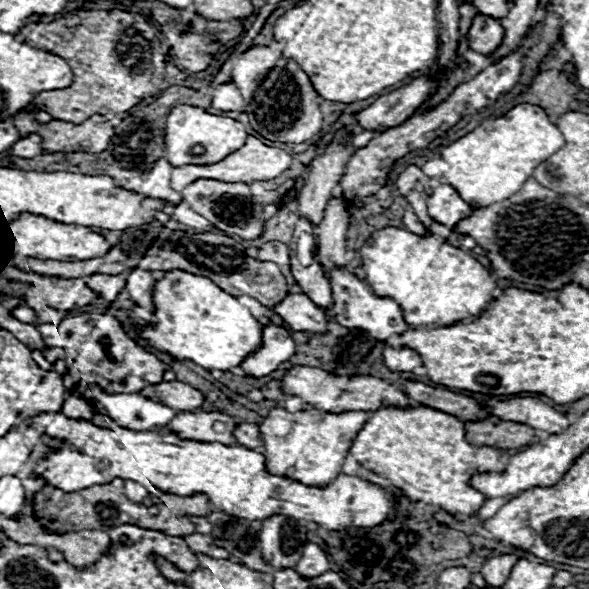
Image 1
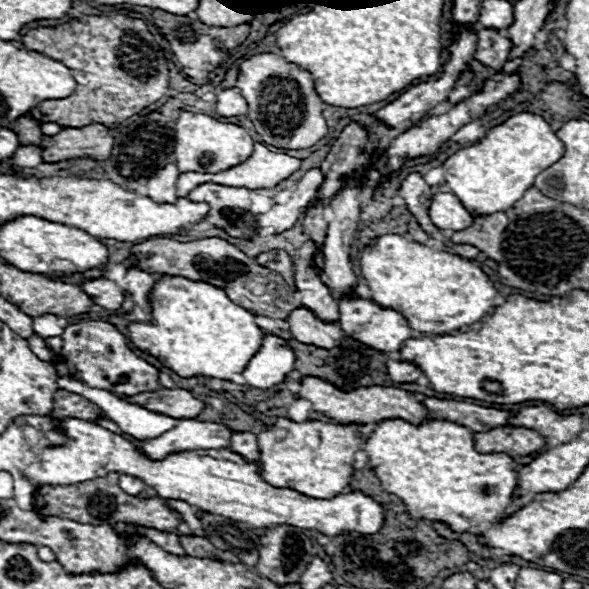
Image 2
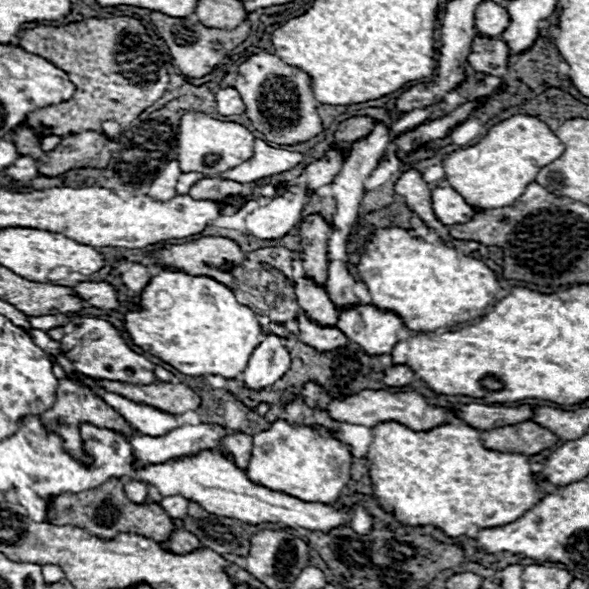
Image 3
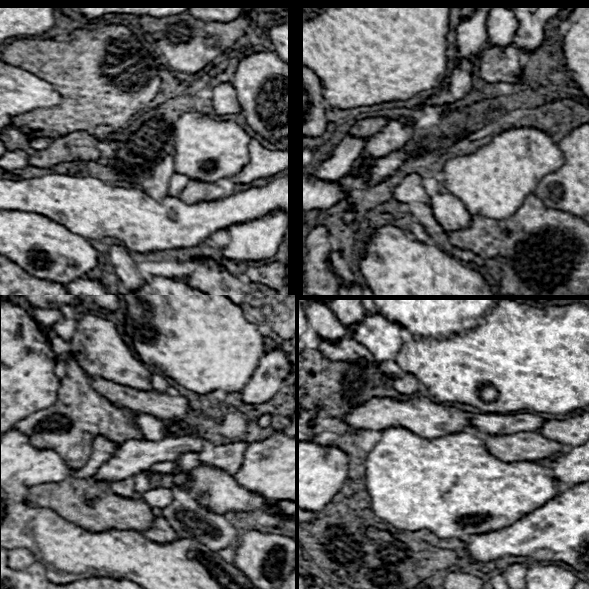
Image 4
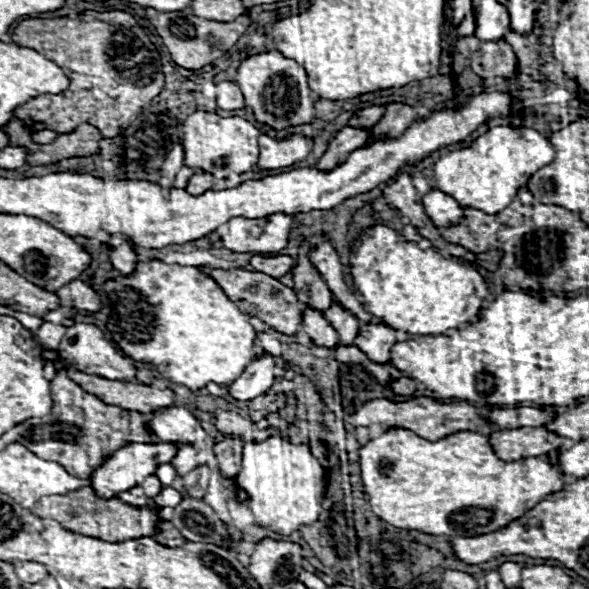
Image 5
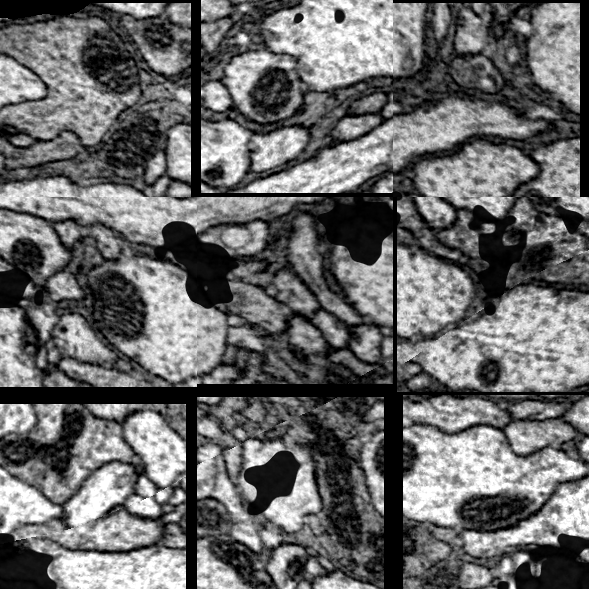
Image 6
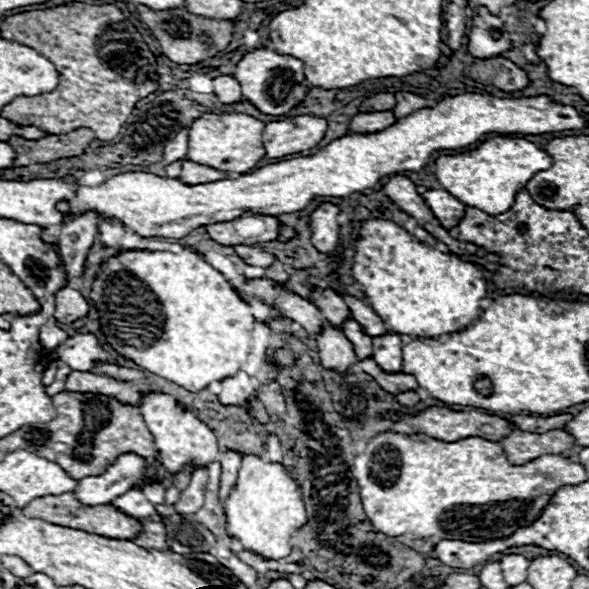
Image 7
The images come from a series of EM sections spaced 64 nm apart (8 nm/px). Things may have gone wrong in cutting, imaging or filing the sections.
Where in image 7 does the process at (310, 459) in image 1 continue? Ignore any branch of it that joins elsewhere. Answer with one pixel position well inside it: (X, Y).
(264, 513)

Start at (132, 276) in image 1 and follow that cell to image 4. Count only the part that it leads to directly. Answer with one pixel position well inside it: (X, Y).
(125, 268)

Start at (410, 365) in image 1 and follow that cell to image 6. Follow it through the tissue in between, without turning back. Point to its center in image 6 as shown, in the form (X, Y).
(419, 383)

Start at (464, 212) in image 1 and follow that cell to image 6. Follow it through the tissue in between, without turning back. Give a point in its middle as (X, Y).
(439, 214)

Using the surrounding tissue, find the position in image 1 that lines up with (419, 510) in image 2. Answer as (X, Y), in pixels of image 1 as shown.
(414, 502)

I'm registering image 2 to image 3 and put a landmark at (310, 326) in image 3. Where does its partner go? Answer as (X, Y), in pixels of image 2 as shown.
(311, 329)

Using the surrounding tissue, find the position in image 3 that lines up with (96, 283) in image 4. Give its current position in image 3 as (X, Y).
(95, 285)

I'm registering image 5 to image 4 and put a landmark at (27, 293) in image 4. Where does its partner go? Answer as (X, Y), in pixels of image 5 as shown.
(23, 295)

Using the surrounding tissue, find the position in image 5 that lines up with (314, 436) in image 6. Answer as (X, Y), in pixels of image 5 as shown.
(309, 442)

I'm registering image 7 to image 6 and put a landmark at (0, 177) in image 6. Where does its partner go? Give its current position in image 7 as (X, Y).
(13, 172)

